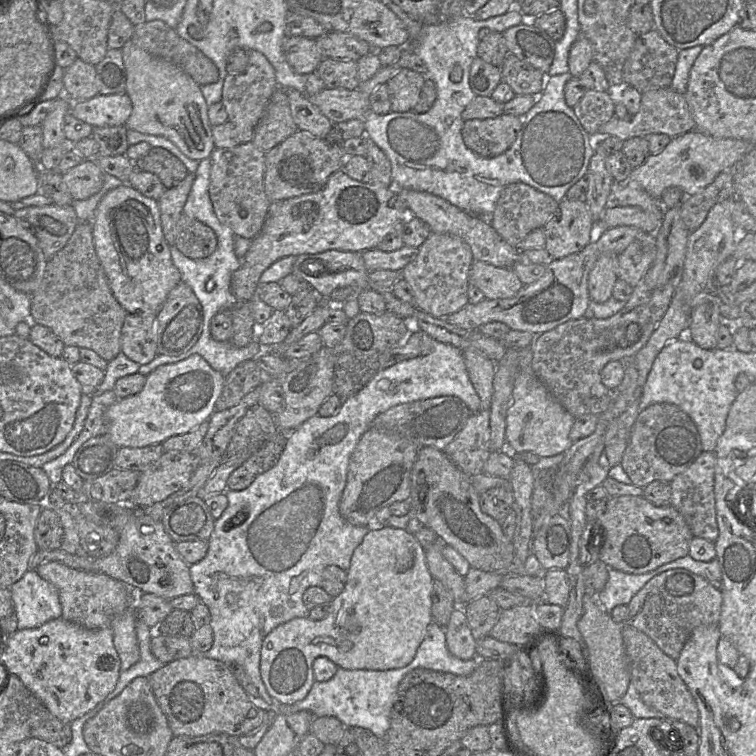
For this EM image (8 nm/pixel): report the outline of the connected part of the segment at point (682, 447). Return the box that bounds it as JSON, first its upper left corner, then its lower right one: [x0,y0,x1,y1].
[620,403,702,488]

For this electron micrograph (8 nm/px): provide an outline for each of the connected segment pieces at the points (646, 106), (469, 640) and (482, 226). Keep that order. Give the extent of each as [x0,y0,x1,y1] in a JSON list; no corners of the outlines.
[[598,87,696,141],[444,607,477,660],[397,189,552,268]]

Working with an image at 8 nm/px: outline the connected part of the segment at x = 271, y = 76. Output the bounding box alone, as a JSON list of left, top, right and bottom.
[221,51,278,143]

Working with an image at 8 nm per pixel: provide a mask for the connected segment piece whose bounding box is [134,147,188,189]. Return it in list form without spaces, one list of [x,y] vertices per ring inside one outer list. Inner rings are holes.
[[[151,147],[149,152],[134,164],[138,170],[155,174],[166,189],[178,186],[188,175],[188,170],[181,160],[160,147]]]

